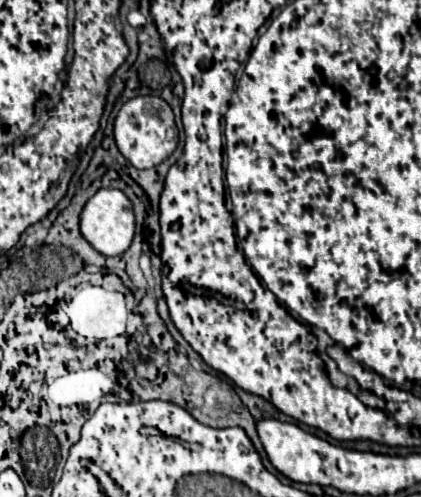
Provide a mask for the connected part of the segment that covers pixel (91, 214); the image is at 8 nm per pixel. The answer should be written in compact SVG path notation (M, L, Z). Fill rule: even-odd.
M100 189L84 207L82 217L80 217L80 231L86 237L86 241L100 251L106 257L114 257L124 253L134 237L136 229L136 217L132 211L130 199L120 191L120 189Z

